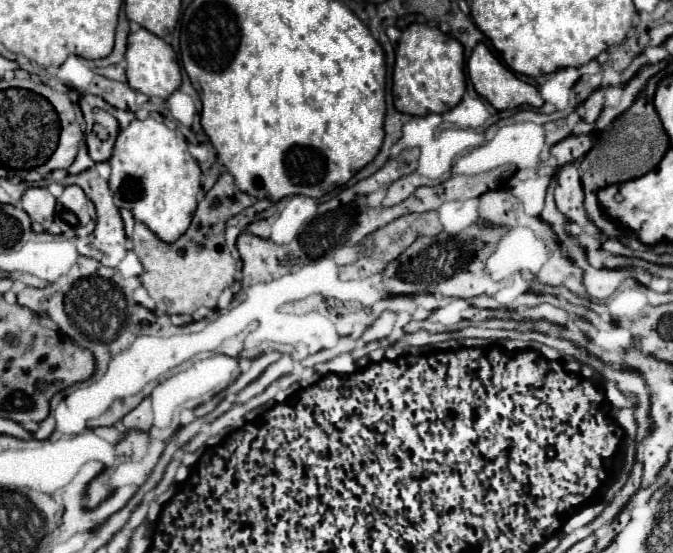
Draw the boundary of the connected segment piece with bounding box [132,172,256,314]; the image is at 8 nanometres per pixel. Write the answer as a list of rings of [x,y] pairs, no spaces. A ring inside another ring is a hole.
[[[224,172],[214,188],[206,192],[204,200],[198,204],[188,232],[182,234],[182,238],[178,238],[176,242],[168,244],[160,240],[148,226],[136,222],[132,240],[134,252],[140,256],[140,262],[144,266],[140,278],[150,298],[156,302],[156,308],[160,308],[164,314],[194,314],[200,306],[206,306],[210,310],[216,308],[218,296],[236,280],[236,260],[232,258],[224,242],[226,220],[240,214],[254,202],[256,198],[240,192],[234,184],[232,174]]]

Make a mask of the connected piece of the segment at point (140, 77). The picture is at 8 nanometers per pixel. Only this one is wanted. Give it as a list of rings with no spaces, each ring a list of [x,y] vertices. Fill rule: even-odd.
[[[140,28],[128,36],[128,50],[126,50],[126,74],[128,74],[128,86],[144,92],[146,96],[160,96],[168,98],[172,92],[180,88],[180,66],[176,60],[176,52],[172,50],[170,44],[166,44],[162,38],[156,34]]]

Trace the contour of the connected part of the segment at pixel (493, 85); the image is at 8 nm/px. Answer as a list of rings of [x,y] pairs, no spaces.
[[[478,44],[472,52],[472,56],[468,58],[468,76],[474,84],[474,90],[484,96],[496,110],[510,110],[510,108],[518,108],[522,104],[528,104],[528,106],[534,106],[534,108],[540,108],[544,104],[540,92],[532,86],[532,84],[526,84],[522,82],[520,78],[514,76],[514,72],[510,72],[490,50],[486,44]]]

